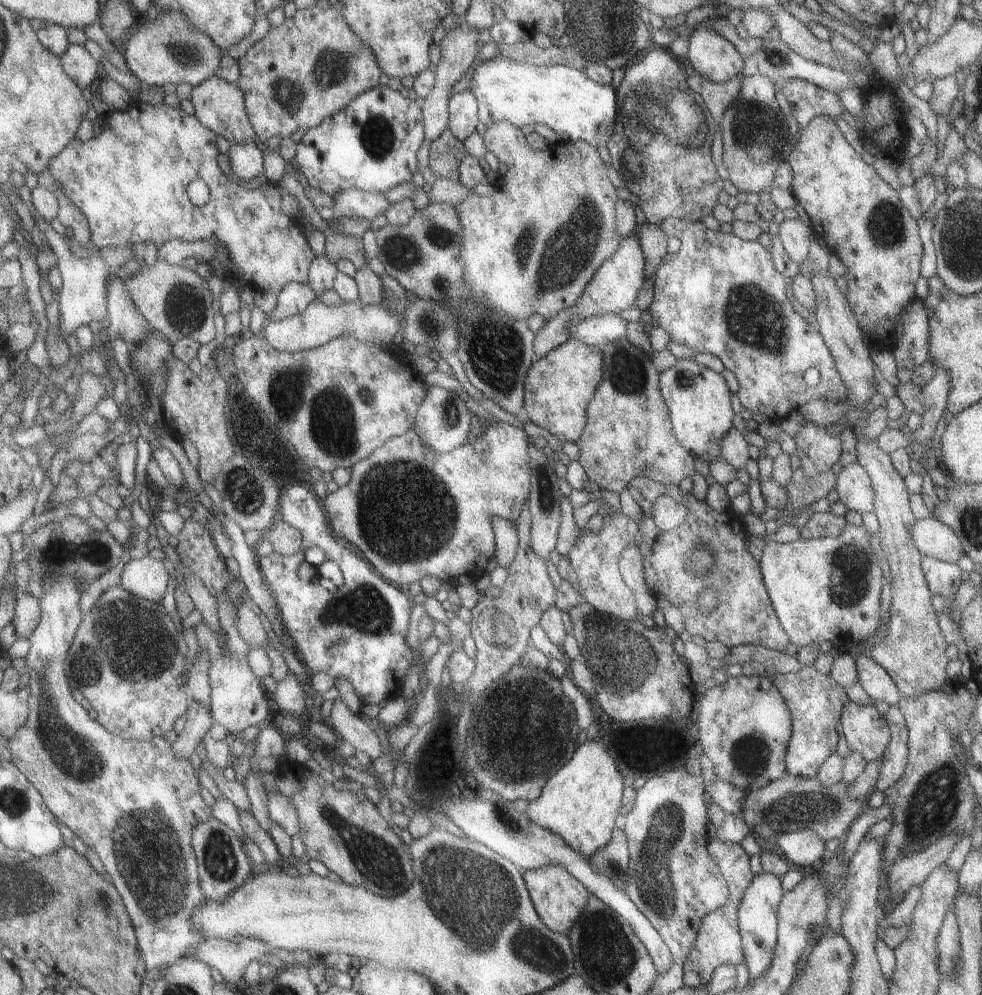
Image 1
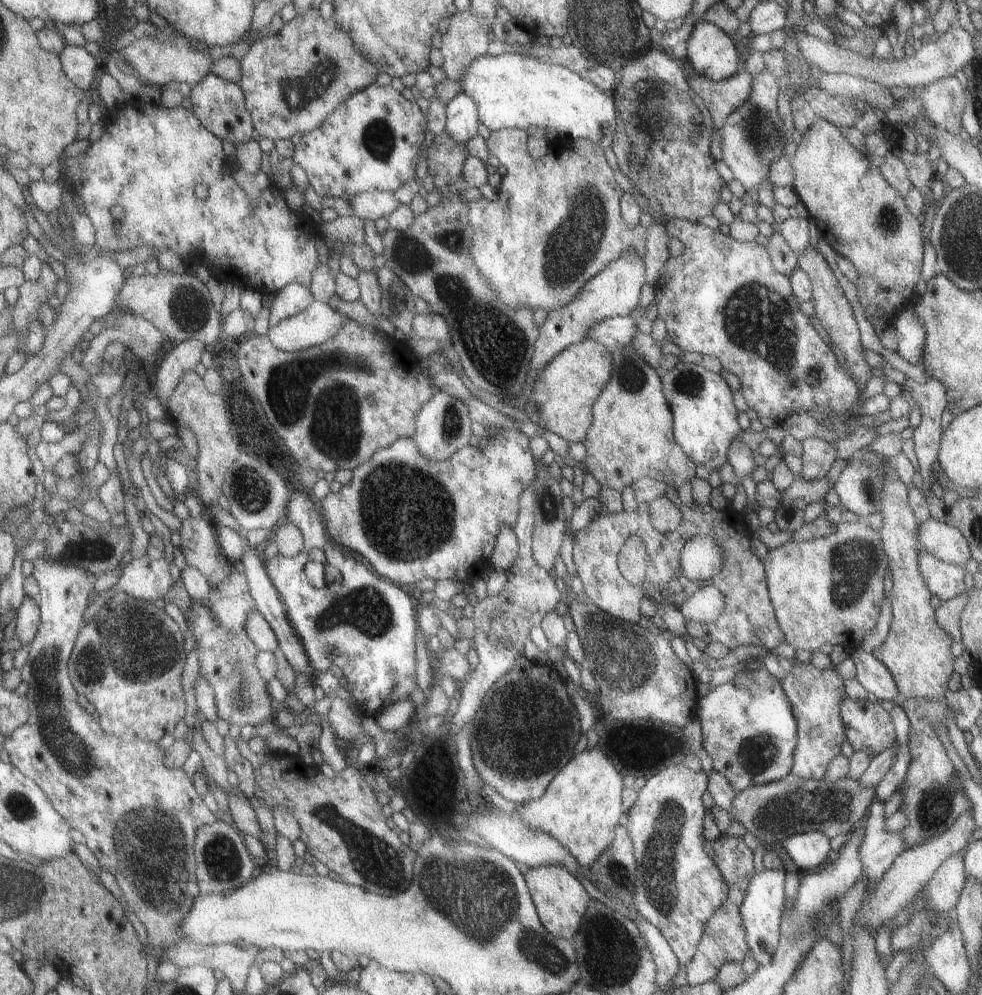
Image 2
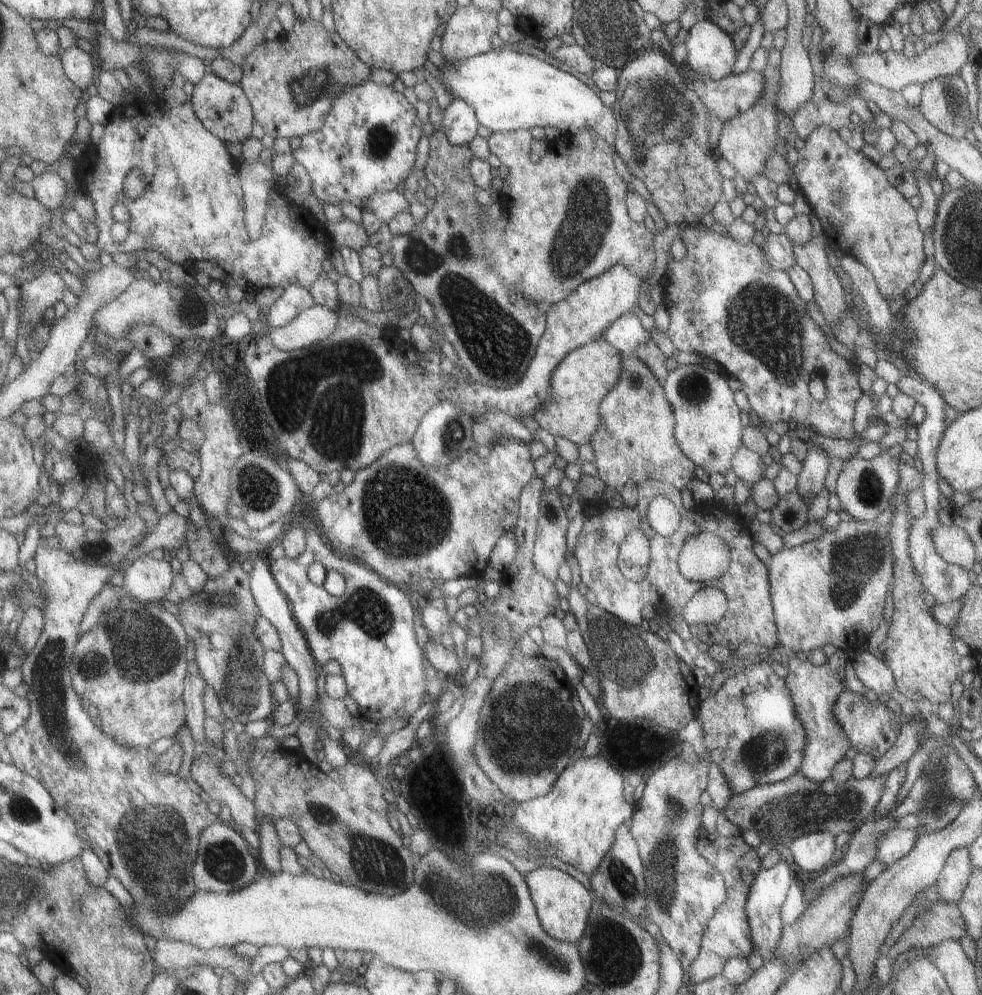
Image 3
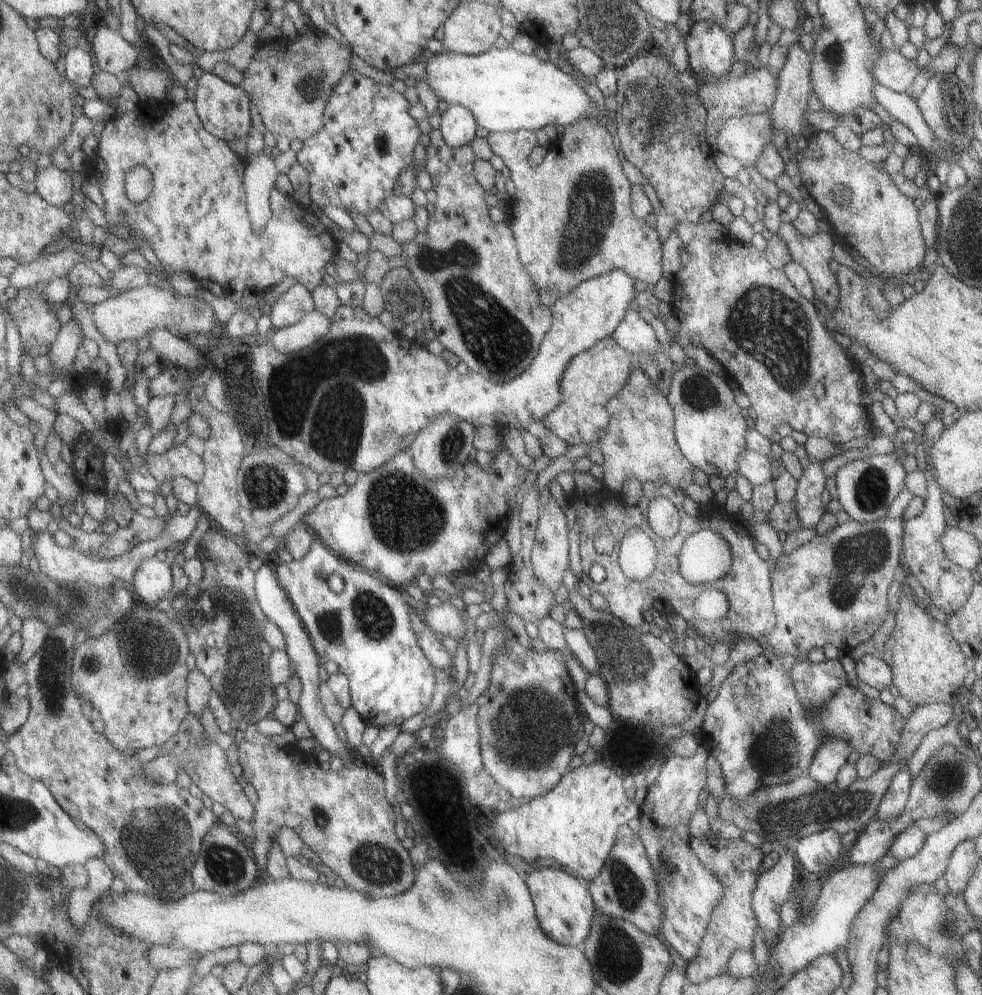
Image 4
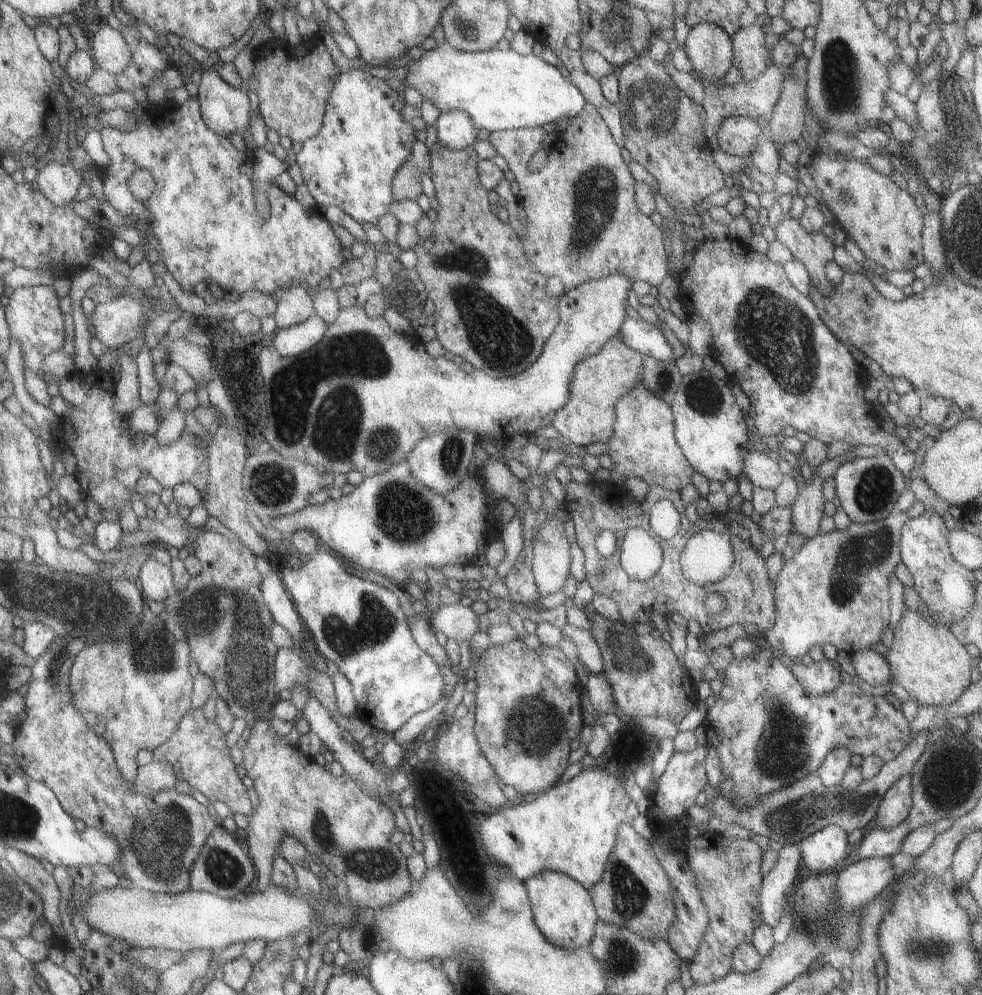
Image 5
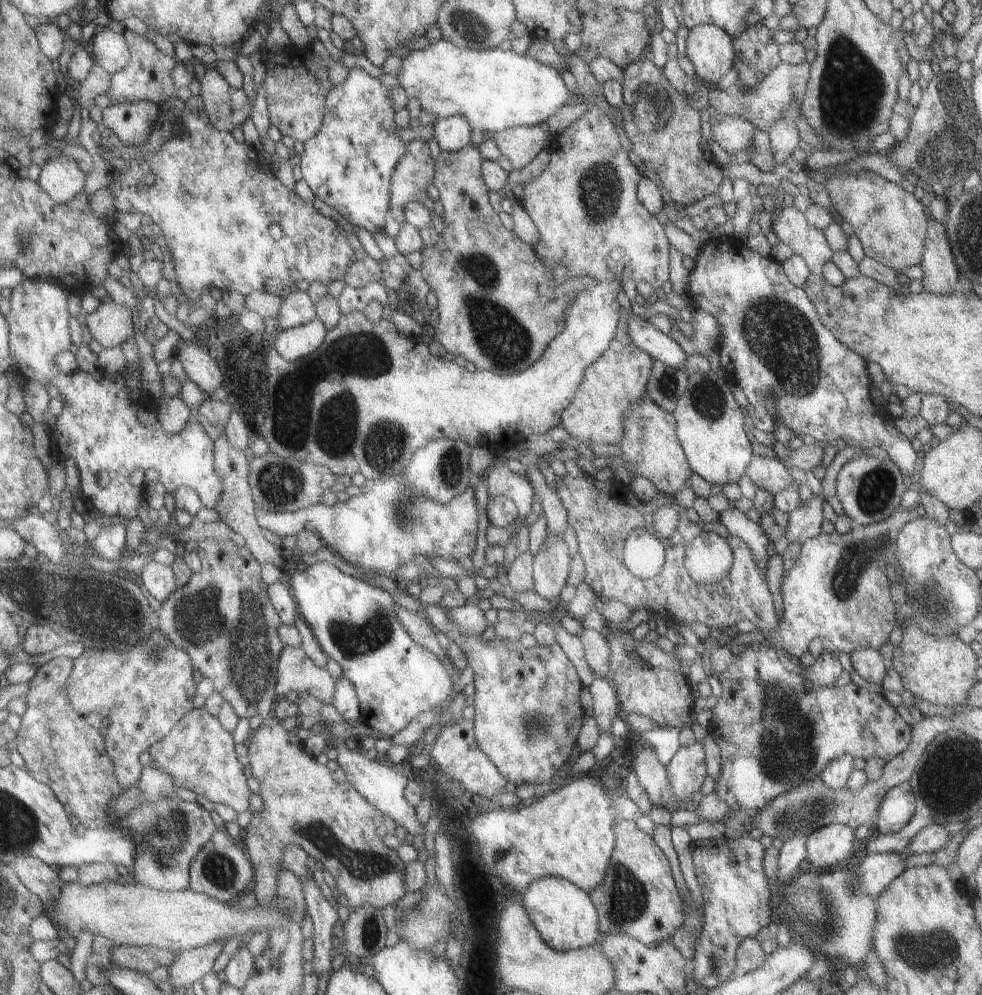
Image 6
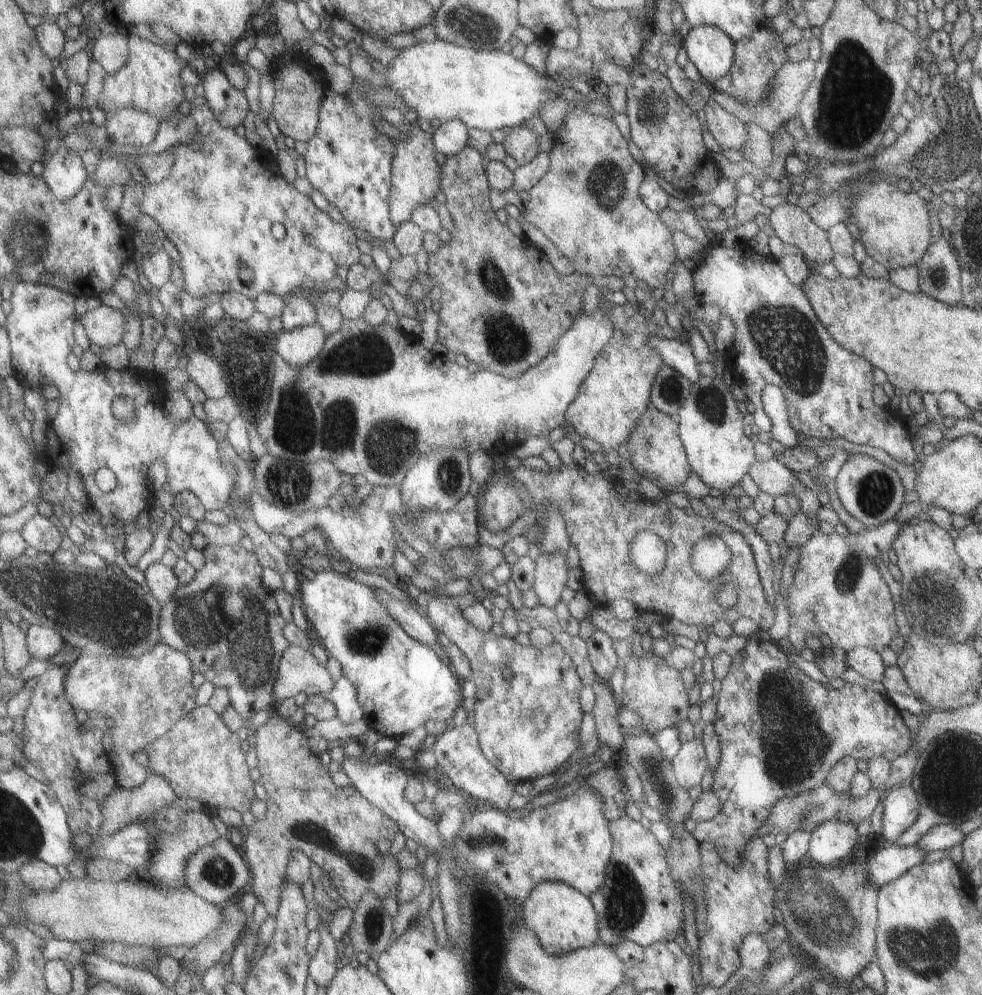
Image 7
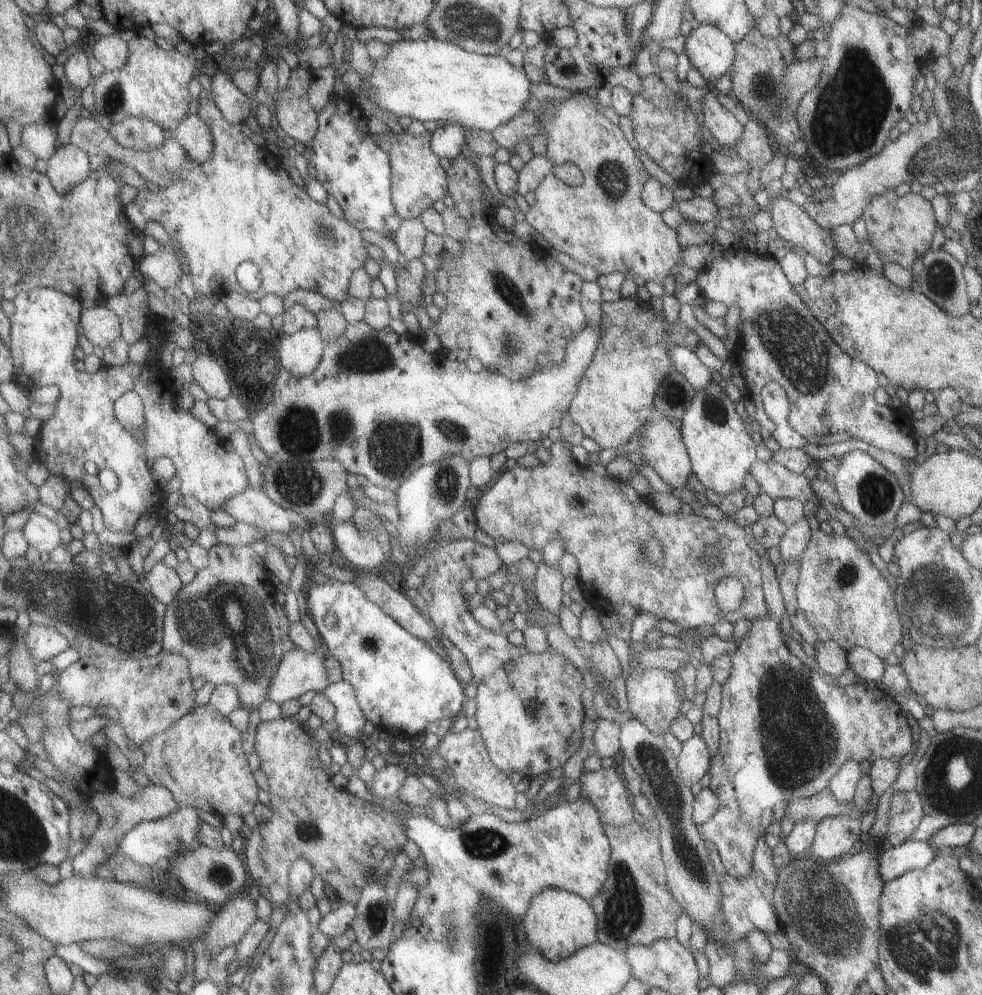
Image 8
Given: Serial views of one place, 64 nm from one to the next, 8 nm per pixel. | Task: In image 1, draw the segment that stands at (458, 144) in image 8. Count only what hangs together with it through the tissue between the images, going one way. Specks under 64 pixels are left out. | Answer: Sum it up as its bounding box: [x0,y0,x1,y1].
[449,88,479,139]

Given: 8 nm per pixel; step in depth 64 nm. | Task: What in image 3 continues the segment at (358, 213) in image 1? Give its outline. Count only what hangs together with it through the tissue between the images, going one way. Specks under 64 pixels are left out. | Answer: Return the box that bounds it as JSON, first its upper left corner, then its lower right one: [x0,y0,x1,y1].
[363,190,412,223]

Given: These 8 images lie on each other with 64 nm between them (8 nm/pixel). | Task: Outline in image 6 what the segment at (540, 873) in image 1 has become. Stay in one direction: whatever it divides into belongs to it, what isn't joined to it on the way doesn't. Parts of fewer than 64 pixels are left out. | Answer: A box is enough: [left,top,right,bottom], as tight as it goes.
[522,875,601,951]

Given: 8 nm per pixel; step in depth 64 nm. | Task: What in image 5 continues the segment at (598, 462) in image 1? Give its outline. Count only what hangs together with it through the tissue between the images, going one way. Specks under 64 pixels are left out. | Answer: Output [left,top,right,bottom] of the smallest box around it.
[608,382,695,491]

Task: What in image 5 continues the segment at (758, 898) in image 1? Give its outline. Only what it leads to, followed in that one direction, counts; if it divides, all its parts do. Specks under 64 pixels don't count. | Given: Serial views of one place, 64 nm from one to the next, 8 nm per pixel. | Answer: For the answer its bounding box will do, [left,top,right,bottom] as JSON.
[759,843,801,926]

